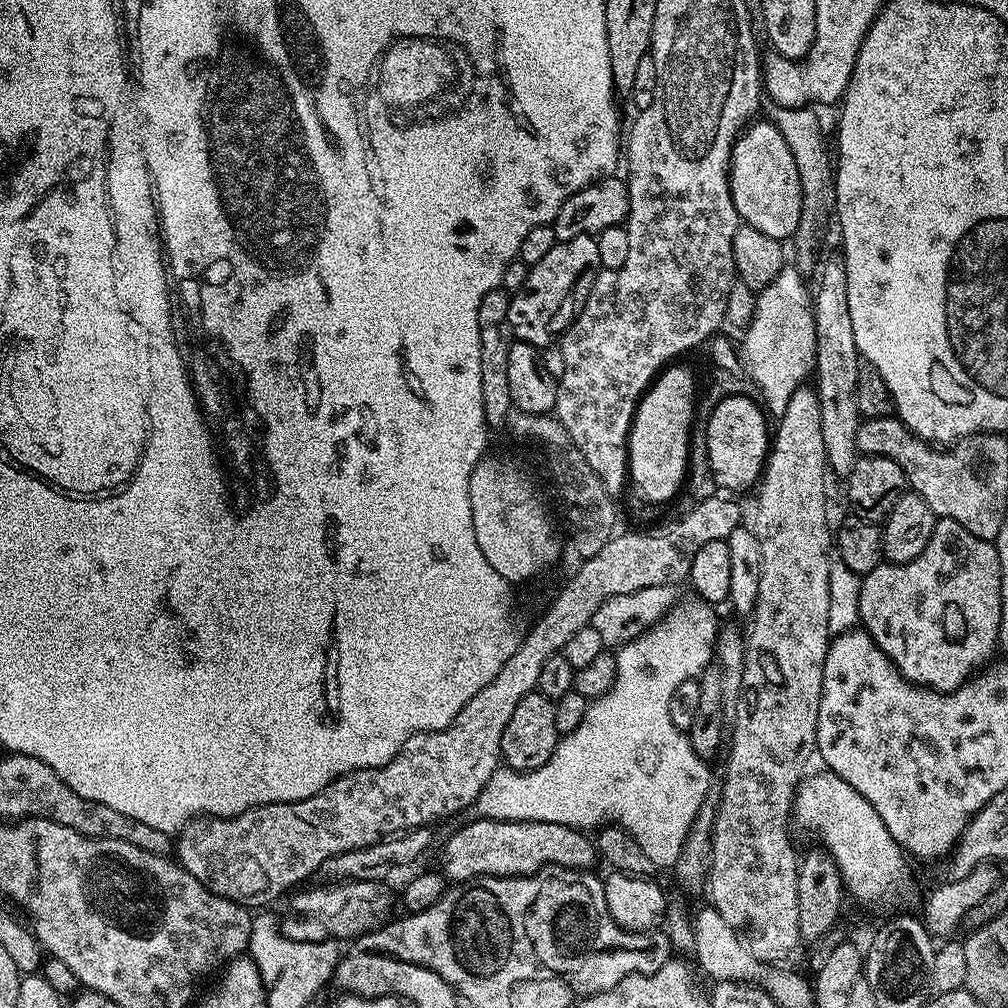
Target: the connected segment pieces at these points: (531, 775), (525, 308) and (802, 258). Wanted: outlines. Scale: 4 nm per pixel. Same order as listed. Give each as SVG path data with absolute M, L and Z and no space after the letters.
M699 598L691 599L681 599L673 604L672 609L649 632L644 632L638 638L621 644L619 648L615 649L616 677L614 678L614 686L610 686L607 694L589 703L586 710L586 718L582 718L578 730L561 735L557 739L554 754L550 754L547 762L542 766L538 766L532 772L515 772L507 766L501 766L496 769L496 773L490 778L487 786L482 789L474 805L475 811L480 811L477 813L483 819L558 822L562 826L570 826L571 828L579 828L581 830L596 830L601 826L607 825L609 822L615 822L637 840L638 844L642 846L642 850L646 852L647 857L650 858L650 861L655 864L657 869L675 869L678 858L682 854L682 846L688 837L690 826L694 822L698 810L702 810L704 801L709 799L710 792L708 790L712 786L712 772L708 769L711 768L709 761L698 758L698 754L694 754L694 746L690 746L688 734L686 732L679 732L674 726L673 720L670 719L670 697L674 694L674 690L678 690L678 686L682 686L682 682L699 678L704 673L705 668L713 663L716 651L716 633L718 631L718 623L716 624L717 609L713 605L704 603Z
M581 234L561 240L542 258L542 262L531 265L527 269L528 277L520 284L520 289L511 293L508 301L508 327L512 335L521 344L532 344L541 350L550 344L555 344L561 339L562 333L576 319L576 315L582 310L586 298L596 281L597 272L601 271L600 259L598 258L598 242L595 235Z
M769 103L766 108L767 119L778 126L782 138L786 138L786 146L790 146L790 154L794 154L794 166L798 166L798 178L802 182L802 218L798 222L798 230L794 237L796 244L795 267L801 273L808 274L812 268L812 251L816 248L816 231L820 223L833 211L836 194L834 191L834 168L830 163L830 152L824 149L824 136L820 133L820 120L816 117L817 109L812 106L791 108L781 104Z

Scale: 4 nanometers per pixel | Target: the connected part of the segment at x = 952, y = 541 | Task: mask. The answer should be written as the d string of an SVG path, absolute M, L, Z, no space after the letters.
M937 519L934 534L930 534L930 542L926 542L926 550L918 558L905 564L881 562L862 577L858 610L863 631L910 683L936 692L953 692L998 652L1002 578L996 545L970 534L958 522Z

